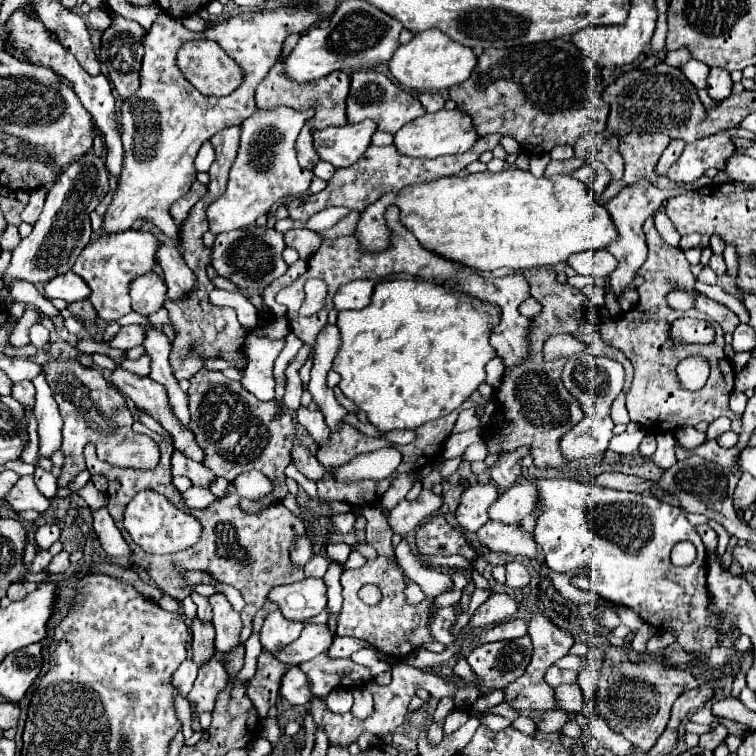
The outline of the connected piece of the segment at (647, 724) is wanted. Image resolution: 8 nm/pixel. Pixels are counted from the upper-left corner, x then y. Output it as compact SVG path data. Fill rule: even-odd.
M642 656L640 662L622 662L616 668L602 670L594 698L596 712L600 712L600 716L608 722L610 728L620 732L626 740L646 752L664 732L676 698L696 686L698 680L690 672L666 666L662 660L654 662L648 656Z

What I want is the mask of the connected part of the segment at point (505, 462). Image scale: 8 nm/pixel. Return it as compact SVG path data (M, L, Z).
M526 448L516 450L516 452L512 452L512 454L502 454L502 458L500 458L500 460L496 462L496 466L490 470L492 480L496 482L496 486L498 486L502 492L508 490L510 486L514 486L514 484L520 480L522 470L520 470L518 460L520 460L524 454L528 454Z

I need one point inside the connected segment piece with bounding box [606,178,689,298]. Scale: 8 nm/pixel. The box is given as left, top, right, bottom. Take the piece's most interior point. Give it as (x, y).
(640, 200)

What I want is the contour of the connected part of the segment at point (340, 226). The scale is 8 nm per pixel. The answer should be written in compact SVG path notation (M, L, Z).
M352 210L352 212L350 212L346 218L342 218L334 228L320 232L320 236L326 238L326 236L346 236L346 234L354 234L354 230L356 230L356 226L358 226L358 220L360 220L360 214Z

